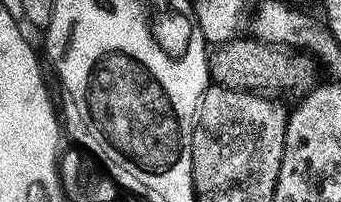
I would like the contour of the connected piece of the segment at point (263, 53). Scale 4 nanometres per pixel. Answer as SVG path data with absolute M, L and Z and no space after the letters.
M240 37L218 44L210 52L207 69L214 86L268 97L288 95L291 101L298 101L310 93L320 78L320 68L310 55L286 47L274 47L272 43L262 43L254 37Z

